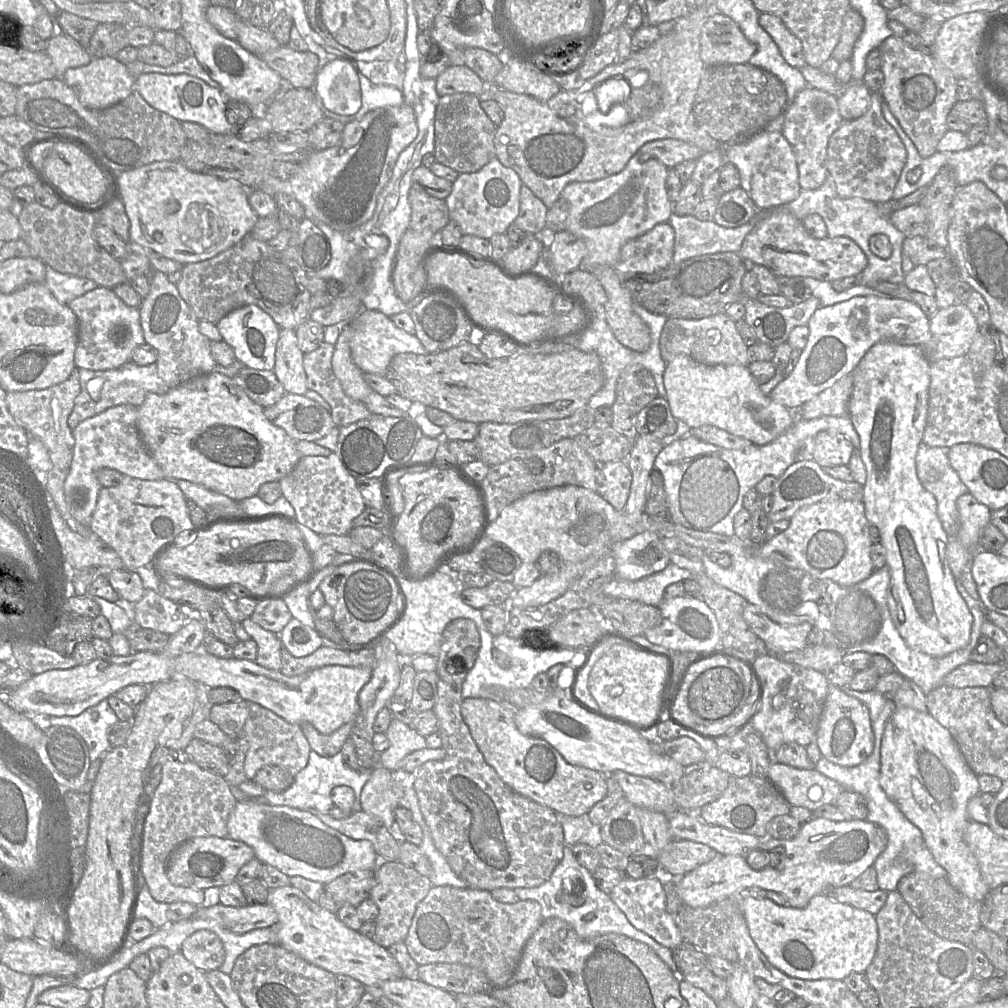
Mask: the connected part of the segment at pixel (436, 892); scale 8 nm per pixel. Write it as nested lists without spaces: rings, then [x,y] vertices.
[[[436,886],[431,887],[417,905],[404,943],[409,955],[419,966],[435,963],[464,964],[483,972],[491,984],[491,989],[499,988],[511,980],[526,942],[543,921],[541,905],[535,900],[502,903],[495,900],[487,890]]]

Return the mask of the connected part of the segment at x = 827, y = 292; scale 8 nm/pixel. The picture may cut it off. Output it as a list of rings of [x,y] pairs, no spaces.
[[[805,277],[804,281],[809,286],[812,296],[819,299],[820,306],[831,306],[856,296],[874,295],[883,298],[891,298],[888,294],[881,293],[878,290],[863,284],[846,289],[842,292],[837,292],[833,289],[830,282],[820,281],[811,277]]]

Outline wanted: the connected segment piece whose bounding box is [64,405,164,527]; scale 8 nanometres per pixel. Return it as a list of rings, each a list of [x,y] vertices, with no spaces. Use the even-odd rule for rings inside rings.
[[[118,405],[111,407],[93,417],[82,421],[72,430],[75,439],[73,458],[69,473],[64,482],[64,496],[71,515],[79,523],[90,527],[93,512],[96,508],[101,484],[96,473],[104,468],[114,469],[125,476],[143,480],[160,480],[164,473],[143,443],[137,427],[138,407]]]

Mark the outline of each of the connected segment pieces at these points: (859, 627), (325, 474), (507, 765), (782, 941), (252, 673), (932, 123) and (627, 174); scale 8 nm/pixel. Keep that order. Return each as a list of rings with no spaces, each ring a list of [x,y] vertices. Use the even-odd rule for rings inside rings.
[[[708,554],[703,557],[705,572],[715,583],[739,594],[747,602],[755,605],[772,621],[782,625],[797,625],[803,622],[816,627],[823,636],[823,643],[840,649],[845,654],[868,652],[871,655],[886,656],[895,666],[896,672],[916,683],[927,695],[943,685],[944,678],[954,669],[963,665],[963,661],[953,659],[943,661],[943,657],[933,657],[911,648],[900,635],[890,615],[888,606],[888,588],[891,580],[890,568],[885,565],[873,574],[852,586],[841,586],[830,579],[819,579],[803,570],[790,568],[772,560],[763,559],[755,554],[731,555],[731,565],[727,568],[712,562]]]
[[[337,454],[328,456],[302,456],[293,470],[279,481],[282,495],[295,510],[297,521],[319,535],[348,535],[352,521],[365,509],[364,499],[357,487],[356,478],[344,468]]]
[[[468,698],[461,703],[461,715],[484,760],[501,780],[514,792],[555,813],[571,817],[587,815],[591,808],[607,794],[606,777],[595,770],[569,764],[547,741],[540,737],[527,736],[519,732],[515,724],[516,709],[509,704],[485,698]]]
[[[826,893],[812,897],[805,908],[780,906],[768,898],[747,897],[742,900],[742,912],[750,936],[760,951],[774,967],[791,977],[843,980],[852,973],[866,972],[877,951],[879,933],[875,915],[834,901]]]
[[[140,651],[127,656],[113,655],[109,659],[95,658],[86,665],[33,675],[13,692],[3,696],[8,706],[19,713],[77,716],[128,685],[143,684],[150,687],[172,678],[187,678],[205,688],[232,688],[246,702],[259,704],[291,724],[308,722],[321,734],[331,734],[342,725],[356,720],[360,713],[358,694],[369,682],[372,672],[372,667],[330,665],[290,677],[283,675],[280,670],[264,668],[255,661],[219,658],[205,651],[176,657]]]
[[[895,35],[886,38],[879,49],[884,74],[880,94],[919,155],[927,158],[937,152],[939,141],[949,130],[947,116],[959,101],[957,77],[928,50],[912,48]]]
[[[637,152],[619,173],[595,181],[571,182],[565,186],[561,197],[570,205],[566,230],[584,240],[587,247],[579,269],[592,272],[592,268],[598,265],[614,267],[627,241],[643,235],[659,223],[669,221],[673,202],[666,191],[668,170],[655,158],[642,161]]]

